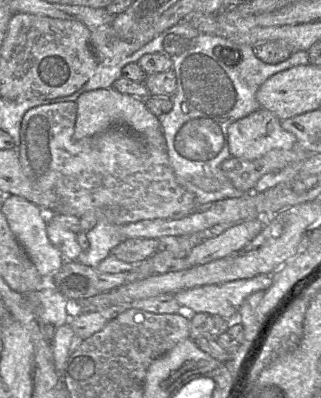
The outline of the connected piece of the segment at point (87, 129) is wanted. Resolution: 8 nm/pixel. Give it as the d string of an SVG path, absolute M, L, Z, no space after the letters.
M110 87L82 93L76 103L77 117L74 137L78 140L97 135L111 127L126 126L156 147L162 148L166 144L158 117L147 108L145 99L120 93Z

